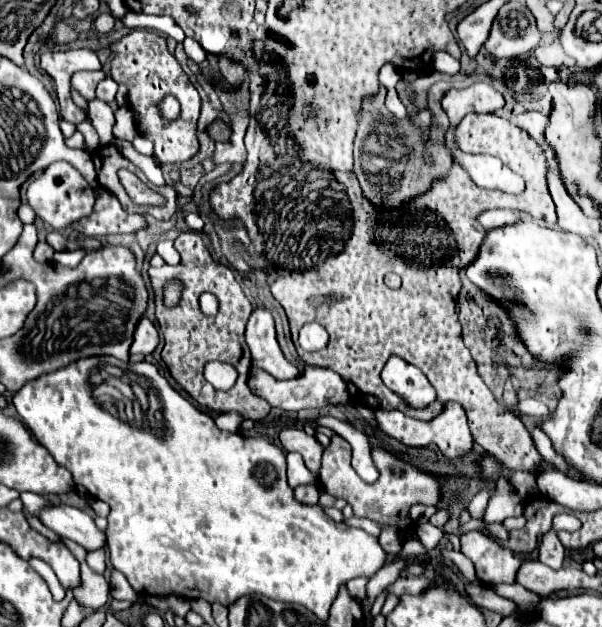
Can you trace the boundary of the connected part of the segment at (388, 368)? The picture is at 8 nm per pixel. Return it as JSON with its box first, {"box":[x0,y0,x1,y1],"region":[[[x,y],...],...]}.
{"box":[382,356,436,408],"region":[[[392,356],[384,366],[382,382],[390,386],[390,390],[412,408],[424,408],[432,400],[436,400],[436,394],[432,392],[428,378],[416,366],[408,364],[406,360],[400,360],[398,356]]]}

